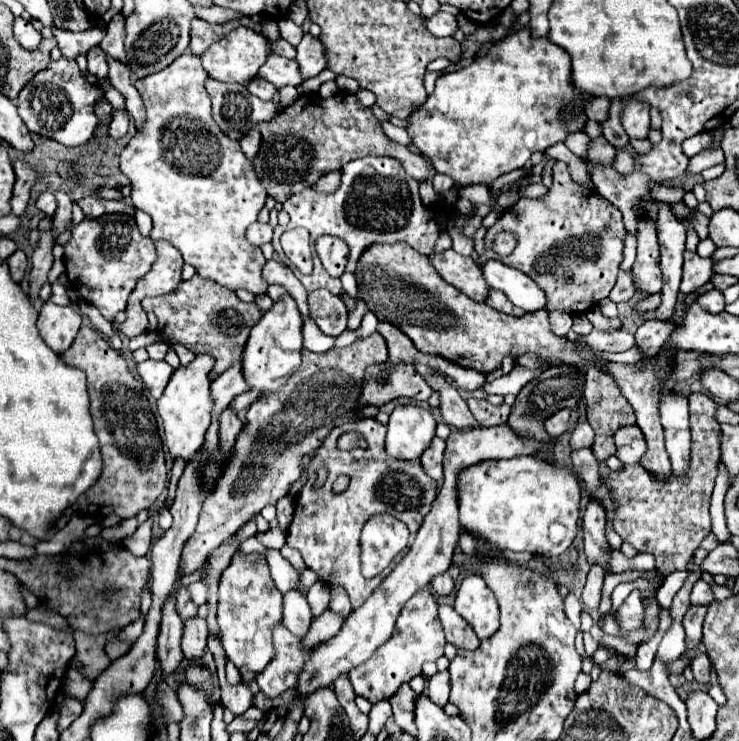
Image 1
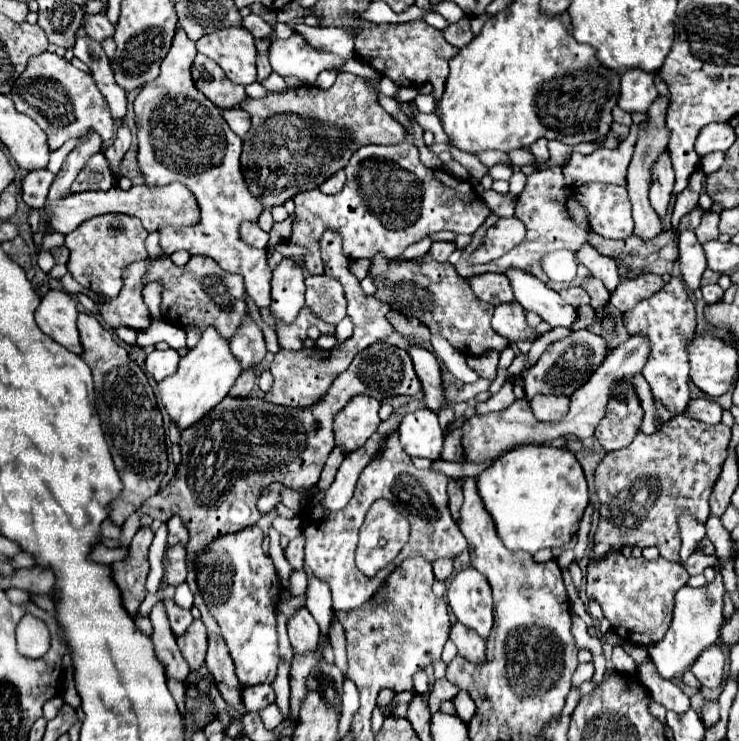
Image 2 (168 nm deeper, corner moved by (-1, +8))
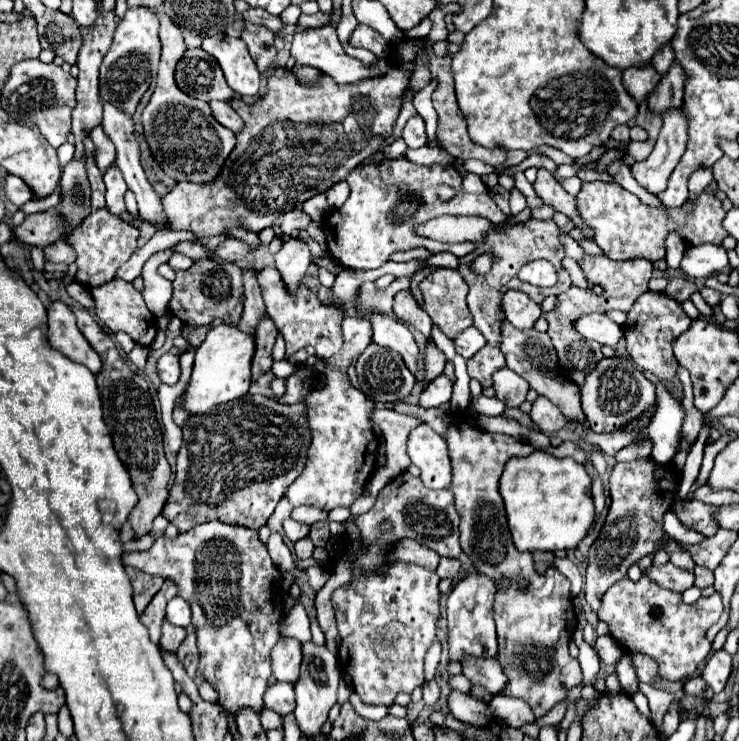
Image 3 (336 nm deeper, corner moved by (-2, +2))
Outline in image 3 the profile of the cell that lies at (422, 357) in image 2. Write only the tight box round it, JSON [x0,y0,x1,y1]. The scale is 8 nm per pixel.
[372,314,420,374]

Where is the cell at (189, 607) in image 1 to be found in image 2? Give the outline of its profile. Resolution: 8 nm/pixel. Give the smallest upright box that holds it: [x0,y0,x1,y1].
[165,600,193,636]

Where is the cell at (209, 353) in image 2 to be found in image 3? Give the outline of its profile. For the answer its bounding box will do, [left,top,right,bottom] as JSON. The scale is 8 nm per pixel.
[180,324,254,414]

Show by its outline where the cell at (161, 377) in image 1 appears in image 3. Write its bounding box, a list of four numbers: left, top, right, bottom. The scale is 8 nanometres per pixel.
[156,352,180,386]

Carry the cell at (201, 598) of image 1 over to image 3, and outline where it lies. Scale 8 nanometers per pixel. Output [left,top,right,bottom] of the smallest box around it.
[166,598,192,626]

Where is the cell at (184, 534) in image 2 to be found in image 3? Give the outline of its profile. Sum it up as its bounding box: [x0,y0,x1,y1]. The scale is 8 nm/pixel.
[122,522,282,714]

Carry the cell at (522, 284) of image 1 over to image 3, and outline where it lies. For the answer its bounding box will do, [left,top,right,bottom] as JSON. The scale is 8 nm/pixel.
[572,314,624,346]

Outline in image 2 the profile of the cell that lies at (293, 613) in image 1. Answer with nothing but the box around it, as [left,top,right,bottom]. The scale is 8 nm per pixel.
[287,608,319,654]

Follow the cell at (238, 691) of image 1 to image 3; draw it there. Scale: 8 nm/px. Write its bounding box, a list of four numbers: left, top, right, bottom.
[264,682,294,716]

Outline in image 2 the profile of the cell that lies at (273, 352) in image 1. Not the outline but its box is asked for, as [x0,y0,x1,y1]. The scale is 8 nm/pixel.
[271,258,305,322]

